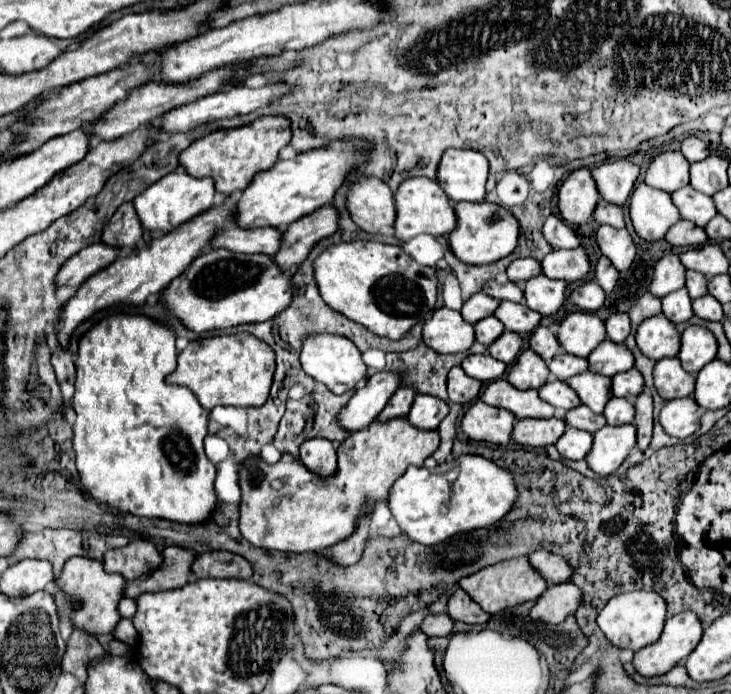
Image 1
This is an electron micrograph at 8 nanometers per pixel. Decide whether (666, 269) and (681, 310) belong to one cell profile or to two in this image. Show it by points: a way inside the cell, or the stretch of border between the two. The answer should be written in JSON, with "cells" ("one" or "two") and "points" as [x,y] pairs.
{"cells":"two","points":[[662,299],[664,298],[664,296],[670,295],[670,292],[675,292],[676,290],[685,287]]}

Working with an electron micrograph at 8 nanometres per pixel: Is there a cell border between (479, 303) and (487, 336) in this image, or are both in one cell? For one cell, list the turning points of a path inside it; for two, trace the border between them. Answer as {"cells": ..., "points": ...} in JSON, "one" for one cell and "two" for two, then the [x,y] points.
{"cells":"two","points":[[474,325],[477,324],[480,320],[486,319],[488,316],[494,315]]}

